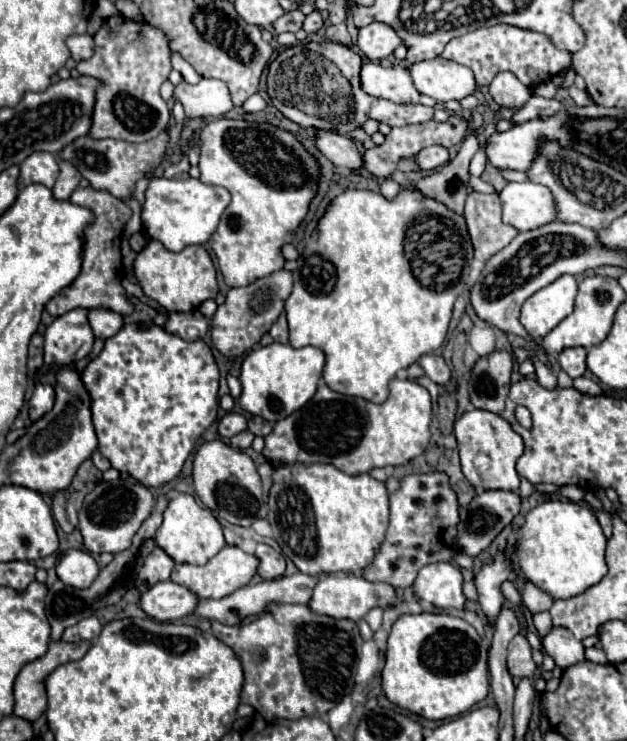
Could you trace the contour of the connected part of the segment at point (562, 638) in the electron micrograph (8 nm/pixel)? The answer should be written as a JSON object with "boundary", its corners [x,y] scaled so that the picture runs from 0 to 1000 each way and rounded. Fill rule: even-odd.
{"boundary":[[[882,845],[872,858],[866,858],[866,874],[869,880],[885,891],[885,896],[901,904],[920,893],[930,893],[930,869],[920,864],[907,850]]]}

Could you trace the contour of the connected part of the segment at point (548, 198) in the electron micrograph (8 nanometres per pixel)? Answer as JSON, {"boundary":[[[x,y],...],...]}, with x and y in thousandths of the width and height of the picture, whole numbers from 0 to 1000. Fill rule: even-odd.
{"boundary":[[[812,246],[796,265],[802,275],[802,300],[828,313],[853,310],[885,297],[885,275],[872,251]]]}

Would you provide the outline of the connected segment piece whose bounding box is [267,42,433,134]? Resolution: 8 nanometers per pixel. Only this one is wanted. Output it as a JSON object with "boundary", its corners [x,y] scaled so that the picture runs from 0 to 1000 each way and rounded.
{"boundary":[[[493,57],[455,65],[432,86],[426,97],[426,127],[435,143],[483,173],[522,173],[541,181],[579,170],[585,159],[614,165],[620,170],[671,167],[691,159],[691,146],[681,143],[643,143],[617,138],[611,132],[589,130],[573,116],[576,76],[553,62],[534,57]]]}

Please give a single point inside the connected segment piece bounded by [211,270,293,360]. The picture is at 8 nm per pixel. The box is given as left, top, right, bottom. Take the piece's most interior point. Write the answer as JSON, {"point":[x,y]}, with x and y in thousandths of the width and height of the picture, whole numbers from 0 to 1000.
{"point":[394,422]}

